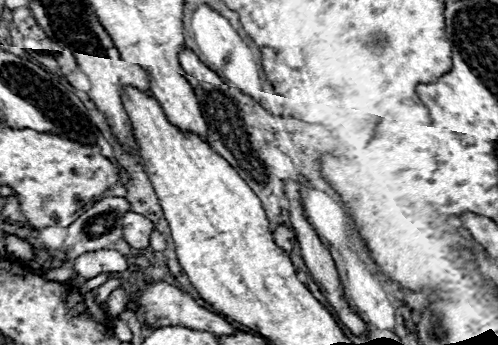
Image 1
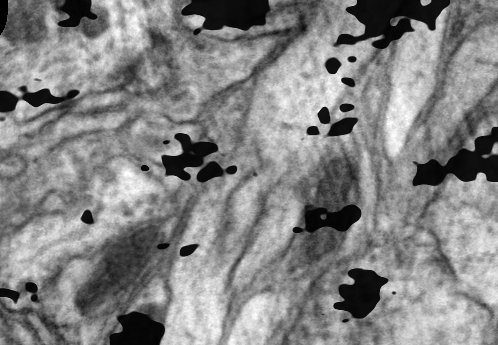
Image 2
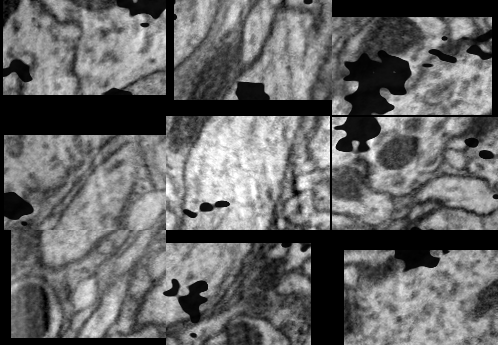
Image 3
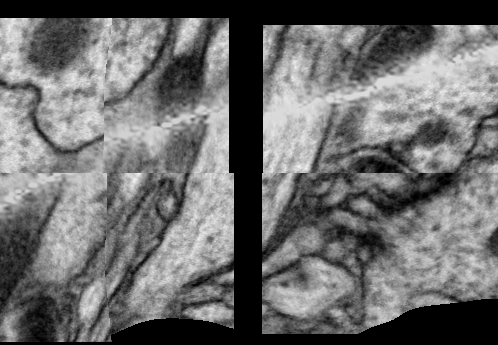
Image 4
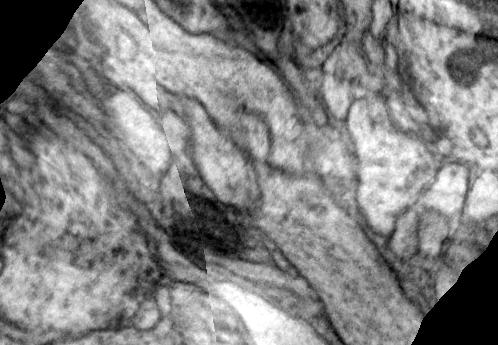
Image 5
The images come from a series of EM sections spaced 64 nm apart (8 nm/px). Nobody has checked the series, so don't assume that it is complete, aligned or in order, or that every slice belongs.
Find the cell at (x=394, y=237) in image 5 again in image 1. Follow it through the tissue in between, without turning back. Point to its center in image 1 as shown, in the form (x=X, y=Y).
(x=249, y=344)

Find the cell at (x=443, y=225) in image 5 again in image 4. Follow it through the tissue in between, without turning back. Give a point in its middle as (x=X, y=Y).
(x=215, y=312)

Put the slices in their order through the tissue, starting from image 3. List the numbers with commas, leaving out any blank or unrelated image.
3, 4, 1, 2, 5

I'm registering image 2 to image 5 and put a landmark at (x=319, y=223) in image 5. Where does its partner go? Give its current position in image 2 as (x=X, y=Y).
(x=284, y=93)

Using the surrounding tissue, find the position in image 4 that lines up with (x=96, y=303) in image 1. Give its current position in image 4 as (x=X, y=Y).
(x=386, y=223)

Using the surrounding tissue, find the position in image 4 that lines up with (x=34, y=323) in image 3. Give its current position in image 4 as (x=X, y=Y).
(x=45, y=336)

